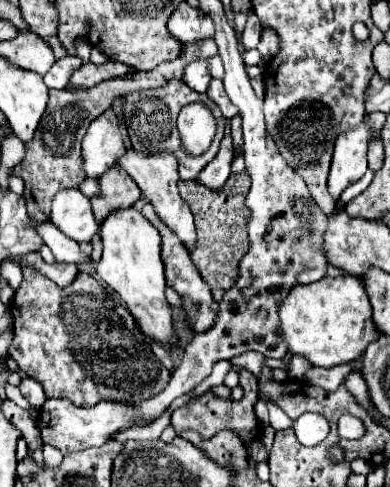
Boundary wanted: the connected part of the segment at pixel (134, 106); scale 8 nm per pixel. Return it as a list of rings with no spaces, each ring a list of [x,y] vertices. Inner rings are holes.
[[[169,81],[165,87],[161,89],[153,89],[153,91],[141,91],[141,93],[131,93],[125,97],[125,103],[123,103],[123,113],[125,113],[125,125],[127,125],[127,131],[129,131],[129,137],[131,137],[131,143],[133,143],[133,149],[143,153],[143,155],[155,155],[155,153],[163,153],[163,151],[169,151],[169,153],[175,153],[177,159],[179,159],[179,177],[181,179],[197,179],[199,171],[203,171],[203,167],[217,155],[219,151],[219,143],[223,139],[223,127],[225,127],[225,117],[217,111],[217,105],[203,93],[197,93],[193,89],[189,89],[183,81]],[[195,101],[201,101],[205,105],[209,105],[209,109],[213,111],[215,119],[217,119],[217,135],[209,147],[209,151],[201,153],[201,155],[189,155],[183,145],[181,145],[181,137],[179,137],[179,131],[175,127],[177,123],[177,115],[181,111],[183,105],[187,103],[195,103]]]

